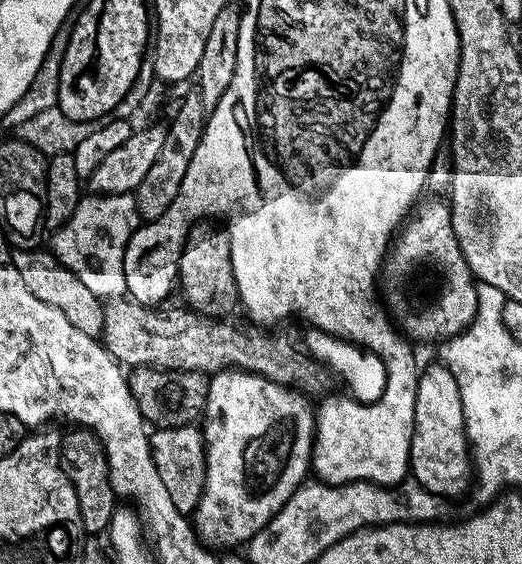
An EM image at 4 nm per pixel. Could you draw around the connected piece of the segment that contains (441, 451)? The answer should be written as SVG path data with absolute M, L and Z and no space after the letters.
M444 364L431 367L417 379L409 468L412 481L438 496L459 493L469 478L471 451L465 435L463 386L458 375Z

